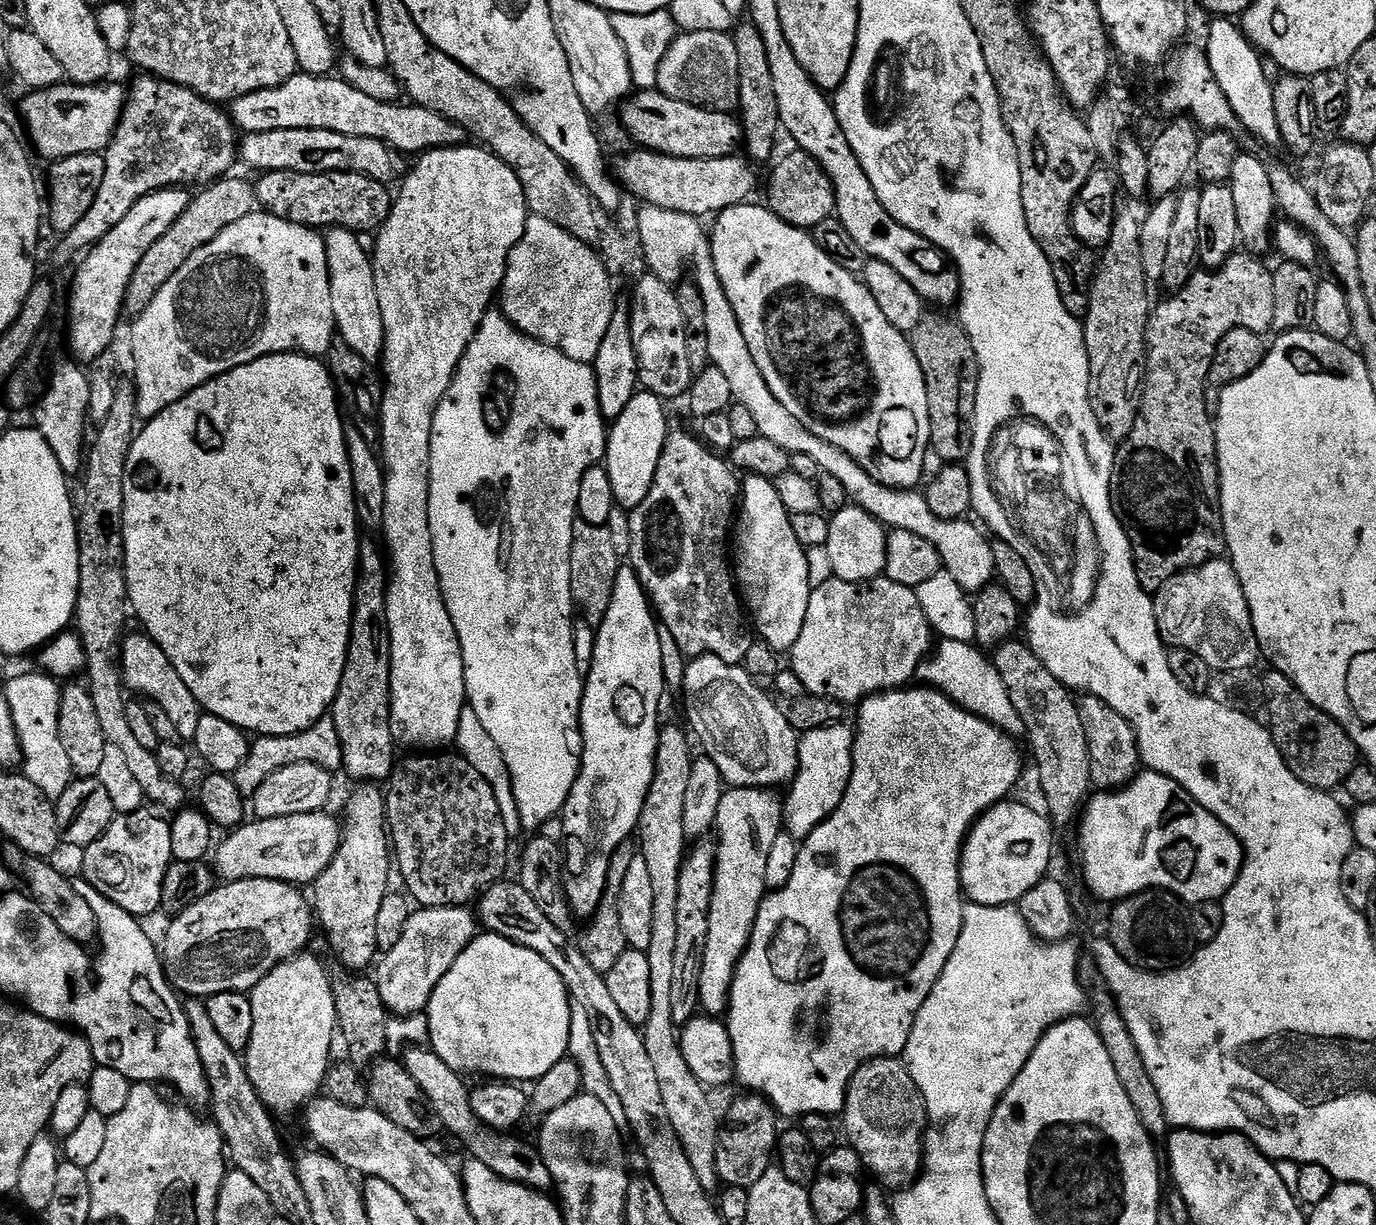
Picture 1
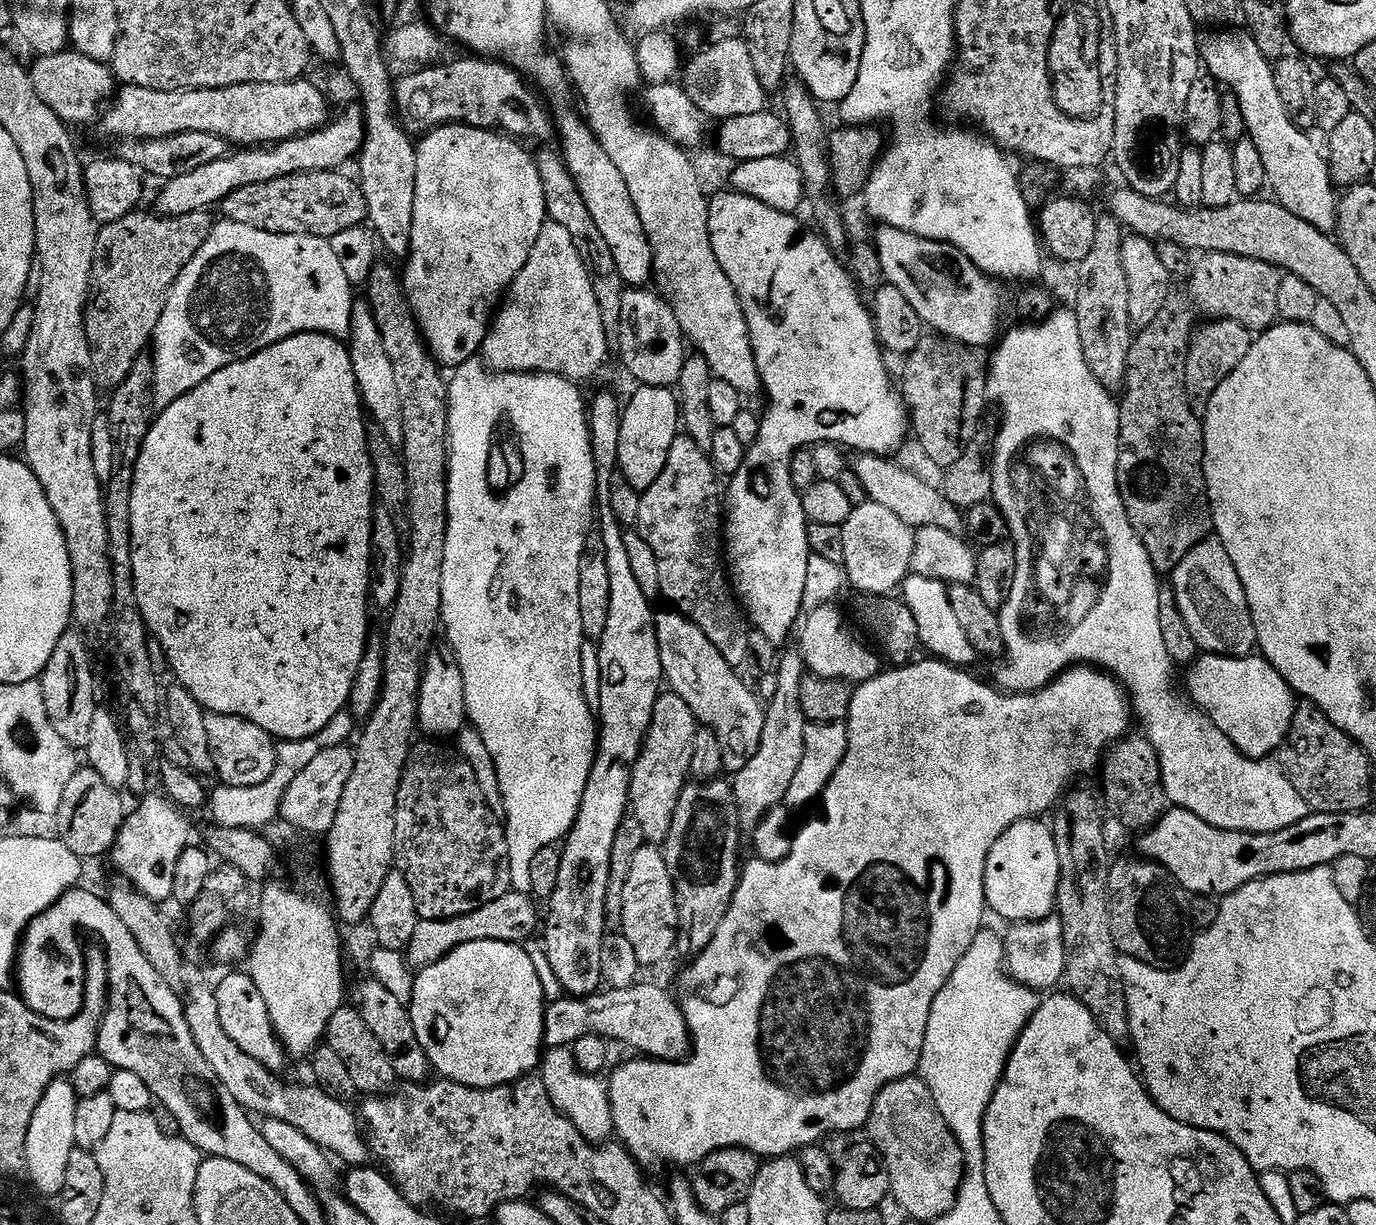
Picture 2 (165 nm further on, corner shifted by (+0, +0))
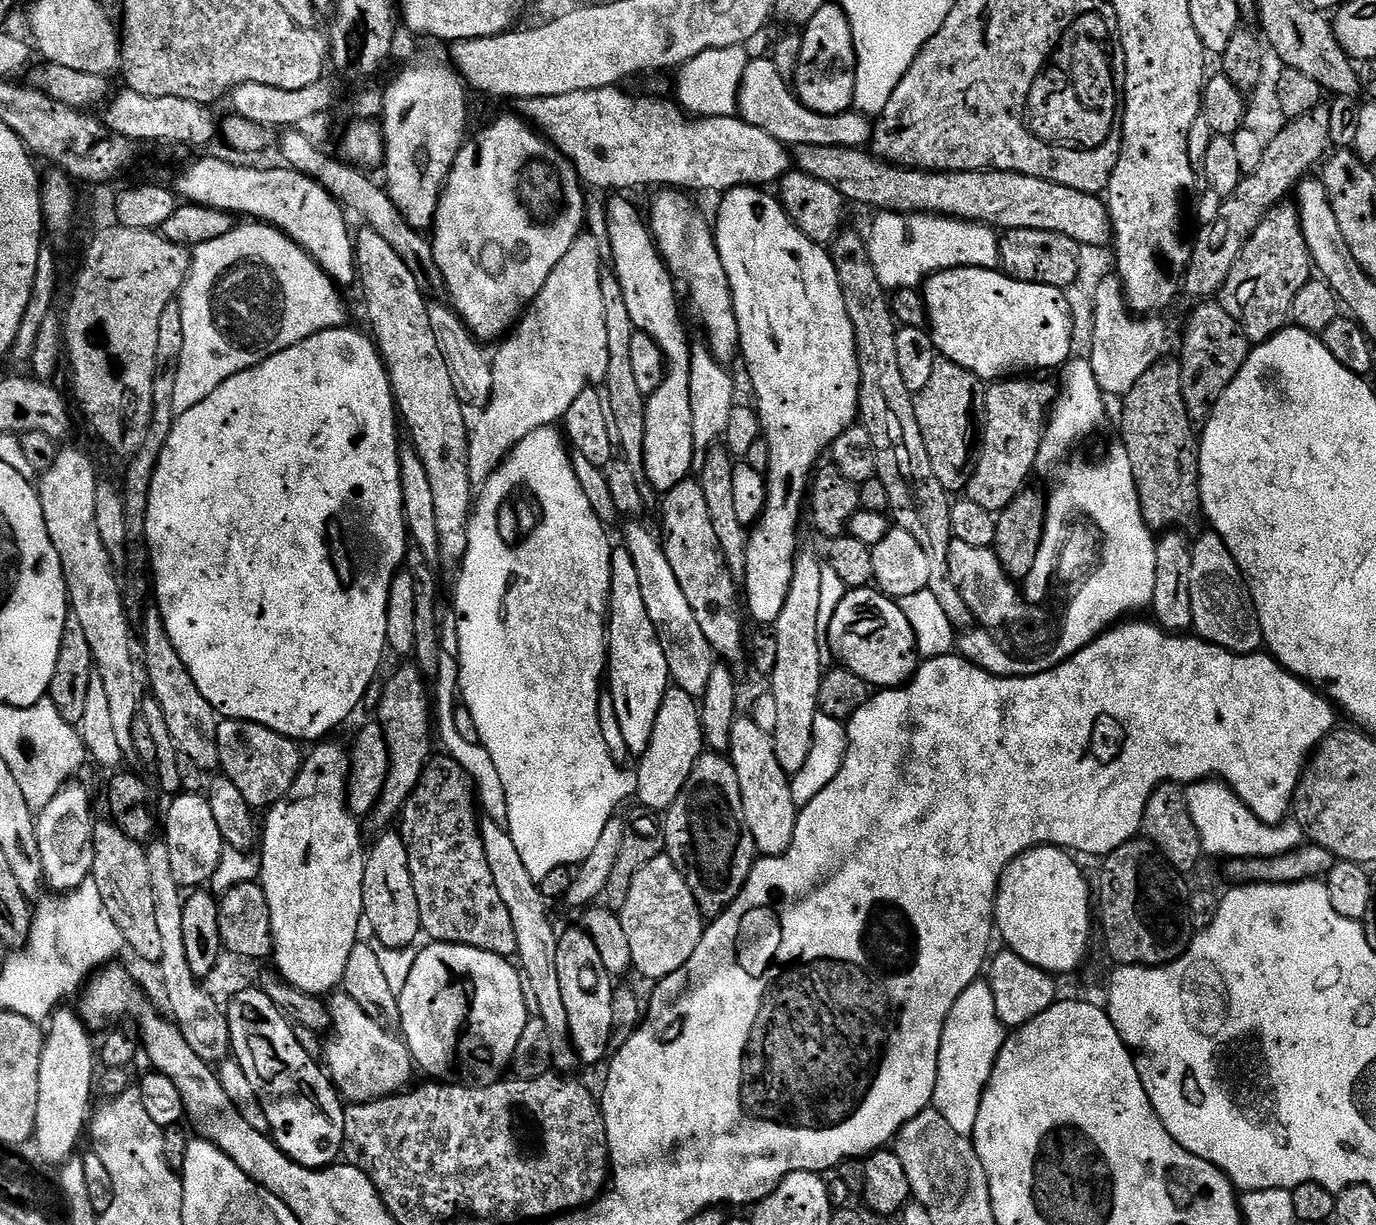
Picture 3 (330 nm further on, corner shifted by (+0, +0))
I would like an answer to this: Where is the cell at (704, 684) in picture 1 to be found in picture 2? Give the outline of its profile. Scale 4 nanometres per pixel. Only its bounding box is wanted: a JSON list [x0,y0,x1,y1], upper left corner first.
[655,611,765,762]

